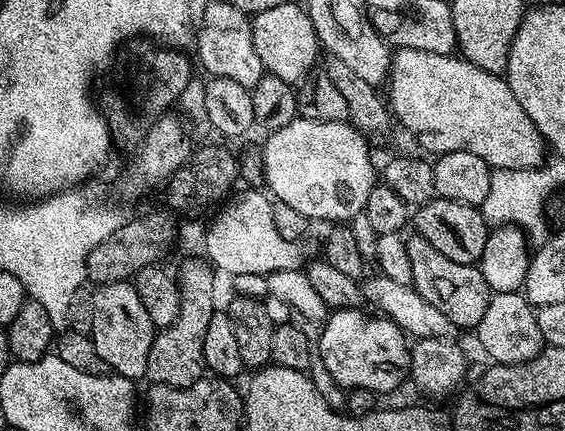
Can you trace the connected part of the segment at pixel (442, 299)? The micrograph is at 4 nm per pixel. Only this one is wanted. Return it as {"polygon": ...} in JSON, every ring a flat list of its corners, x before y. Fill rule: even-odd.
{"polygon":[[415,233,409,234,406,242,410,253,411,286,422,297,426,297,426,301,430,301,430,305,443,313,457,329,474,329,478,326,482,321,482,313,486,313,486,305,493,297,479,266,450,261,446,253,438,253,438,249,430,245,430,241]]}

